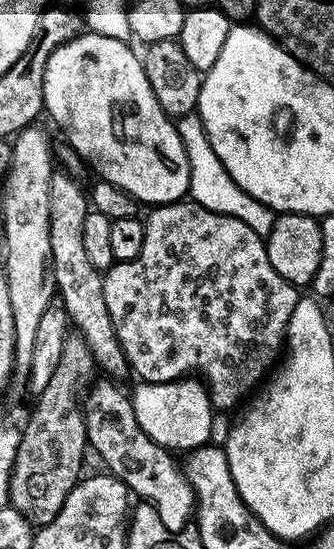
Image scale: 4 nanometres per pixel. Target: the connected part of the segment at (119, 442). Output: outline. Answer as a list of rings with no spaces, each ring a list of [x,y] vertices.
[[[102,379],[102,382],[95,382],[87,392],[84,399],[85,423],[87,425],[87,439],[89,448],[95,450],[102,459],[109,474],[123,481],[131,494],[148,502],[152,507],[158,509],[158,517],[165,524],[166,529],[171,532],[181,531],[193,518],[196,508],[196,497],[189,481],[184,476],[183,470],[175,463],[175,456],[167,448],[158,446],[152,438],[142,432],[134,416],[134,409],[131,398],[117,388],[117,384]]]

